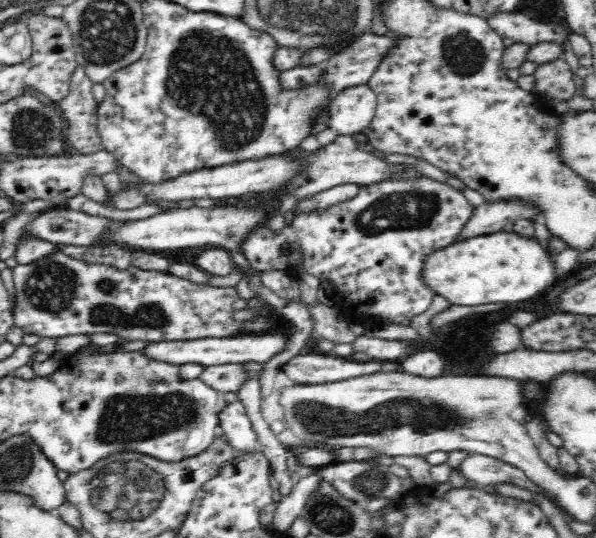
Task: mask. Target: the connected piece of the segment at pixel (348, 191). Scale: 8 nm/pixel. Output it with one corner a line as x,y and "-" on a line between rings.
343,183
343,185
325,189
325,191
316,193
309,198
303,198
295,206
294,215
315,211
315,209
316,211
323,211
323,209
329,209
329,207
339,205
343,201
349,201
359,193
360,186
360,184
355,183

